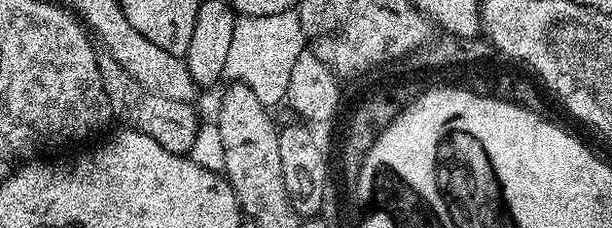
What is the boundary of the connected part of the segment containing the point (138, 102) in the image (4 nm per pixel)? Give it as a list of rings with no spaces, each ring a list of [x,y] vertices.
[[[102,51],[98,53],[98,66],[100,67],[100,79],[104,91],[108,95],[111,114],[115,118],[122,120],[121,124],[127,129],[135,129],[144,135],[152,135],[164,151],[172,151],[183,155],[191,152],[190,148],[198,141],[198,113],[195,107],[188,101],[177,101],[176,99],[164,99],[164,95],[152,95],[112,55]]]

